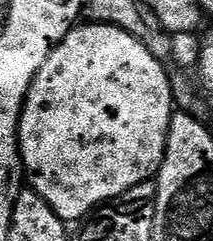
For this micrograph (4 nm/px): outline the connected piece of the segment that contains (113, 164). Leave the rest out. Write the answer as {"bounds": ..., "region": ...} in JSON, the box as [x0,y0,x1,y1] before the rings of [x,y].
{"bounds":[19,24,173,224],"region":[[[94,24],[76,25],[72,28],[62,42],[56,46],[54,52],[47,57],[45,64],[41,64],[41,72],[33,80],[33,84],[27,93],[27,99],[23,101],[23,111],[19,117],[19,154],[23,158],[23,169],[26,181],[30,189],[36,190],[43,197],[45,204],[57,212],[57,216],[68,224],[78,223],[87,217],[96,206],[102,206],[104,202],[111,202],[117,196],[129,192],[142,182],[150,182],[159,173],[159,165],[163,162],[165,148],[167,147],[167,133],[173,113],[173,99],[171,97],[171,79],[169,70],[164,63],[145,48],[143,42],[138,42],[132,34],[125,32],[120,26],[96,26]]]}

